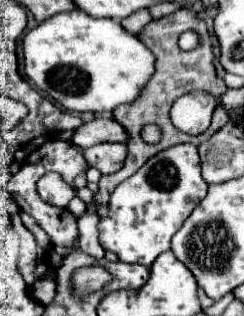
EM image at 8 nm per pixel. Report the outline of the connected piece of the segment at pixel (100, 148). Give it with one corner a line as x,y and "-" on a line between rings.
96,144
84,150
90,166
98,168
102,174
114,174
124,166
126,160
126,144

